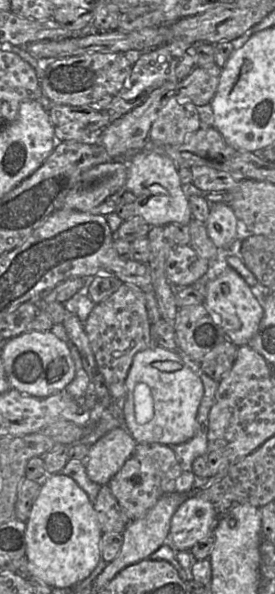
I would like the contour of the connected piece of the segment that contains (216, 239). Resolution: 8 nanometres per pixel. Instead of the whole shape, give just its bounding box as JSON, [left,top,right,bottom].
[205,202,239,249]

